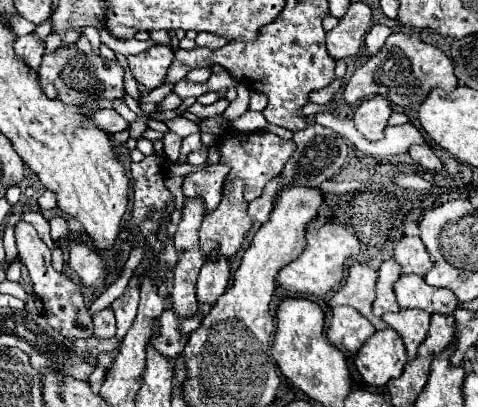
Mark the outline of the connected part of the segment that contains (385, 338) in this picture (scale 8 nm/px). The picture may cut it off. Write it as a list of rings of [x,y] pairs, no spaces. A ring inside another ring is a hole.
[[[386,328],[386,330],[378,330],[374,332],[364,344],[362,348],[358,350],[356,358],[354,358],[354,364],[360,372],[360,376],[364,378],[366,384],[372,384],[372,386],[384,386],[388,380],[392,378],[398,378],[406,366],[408,358],[406,358],[406,348],[402,344],[402,338],[398,336],[396,330],[392,328]]]

